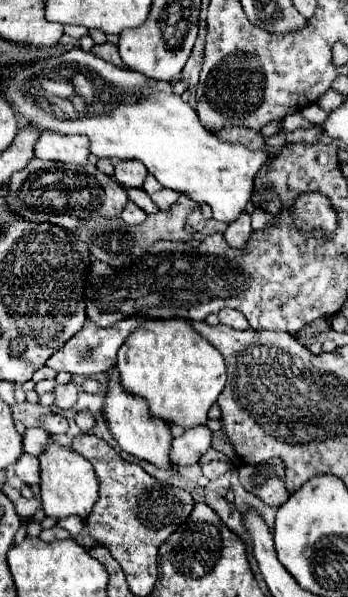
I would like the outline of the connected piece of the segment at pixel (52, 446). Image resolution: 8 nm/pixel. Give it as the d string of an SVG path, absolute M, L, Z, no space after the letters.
M53 439L47 445L47 451L39 455L41 461L41 503L43 511L53 519L65 519L69 515L77 515L87 521L95 503L99 501L99 479L85 457L79 453L59 447Z

